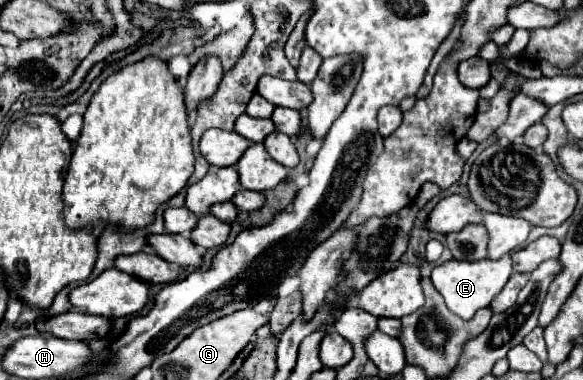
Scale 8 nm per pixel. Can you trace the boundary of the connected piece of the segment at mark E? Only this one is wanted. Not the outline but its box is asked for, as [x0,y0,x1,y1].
[430,255,512,319]

